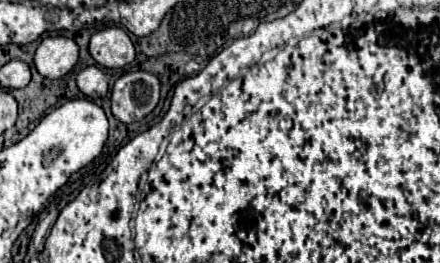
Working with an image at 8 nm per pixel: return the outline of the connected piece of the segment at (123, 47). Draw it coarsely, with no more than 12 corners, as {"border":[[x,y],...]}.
{"border":[[120,27],[96,31],[88,51],[110,69],[132,63],[136,55]]}

